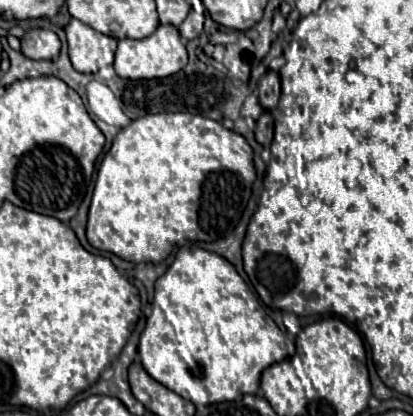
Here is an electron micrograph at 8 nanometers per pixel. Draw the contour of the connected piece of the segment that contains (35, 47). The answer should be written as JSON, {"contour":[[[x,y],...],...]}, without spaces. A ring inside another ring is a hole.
{"contour":[[[28,30],[22,38],[22,54],[30,60],[52,60],[60,54],[60,40],[52,30]]]}

